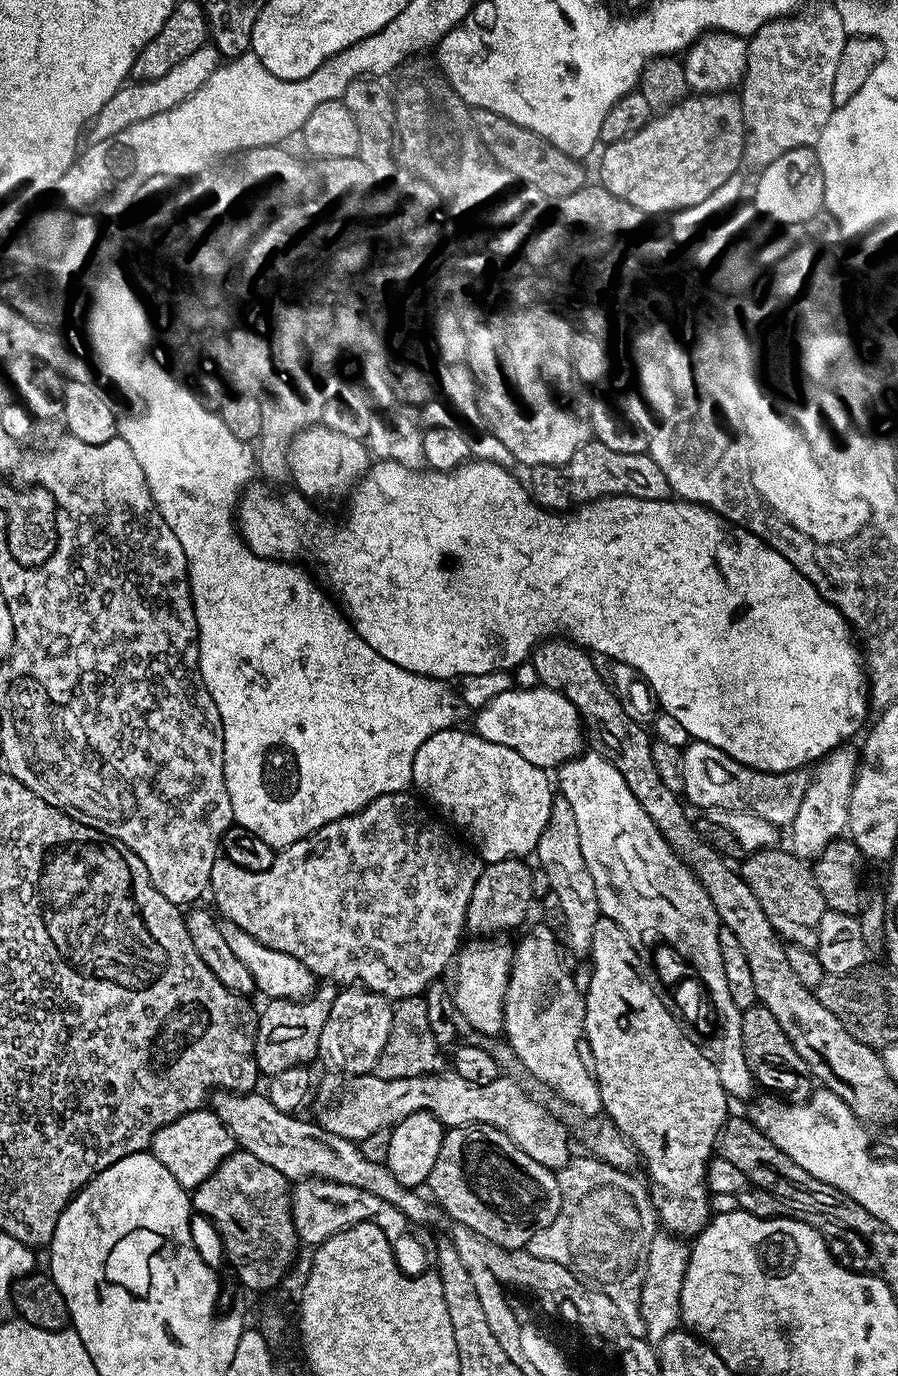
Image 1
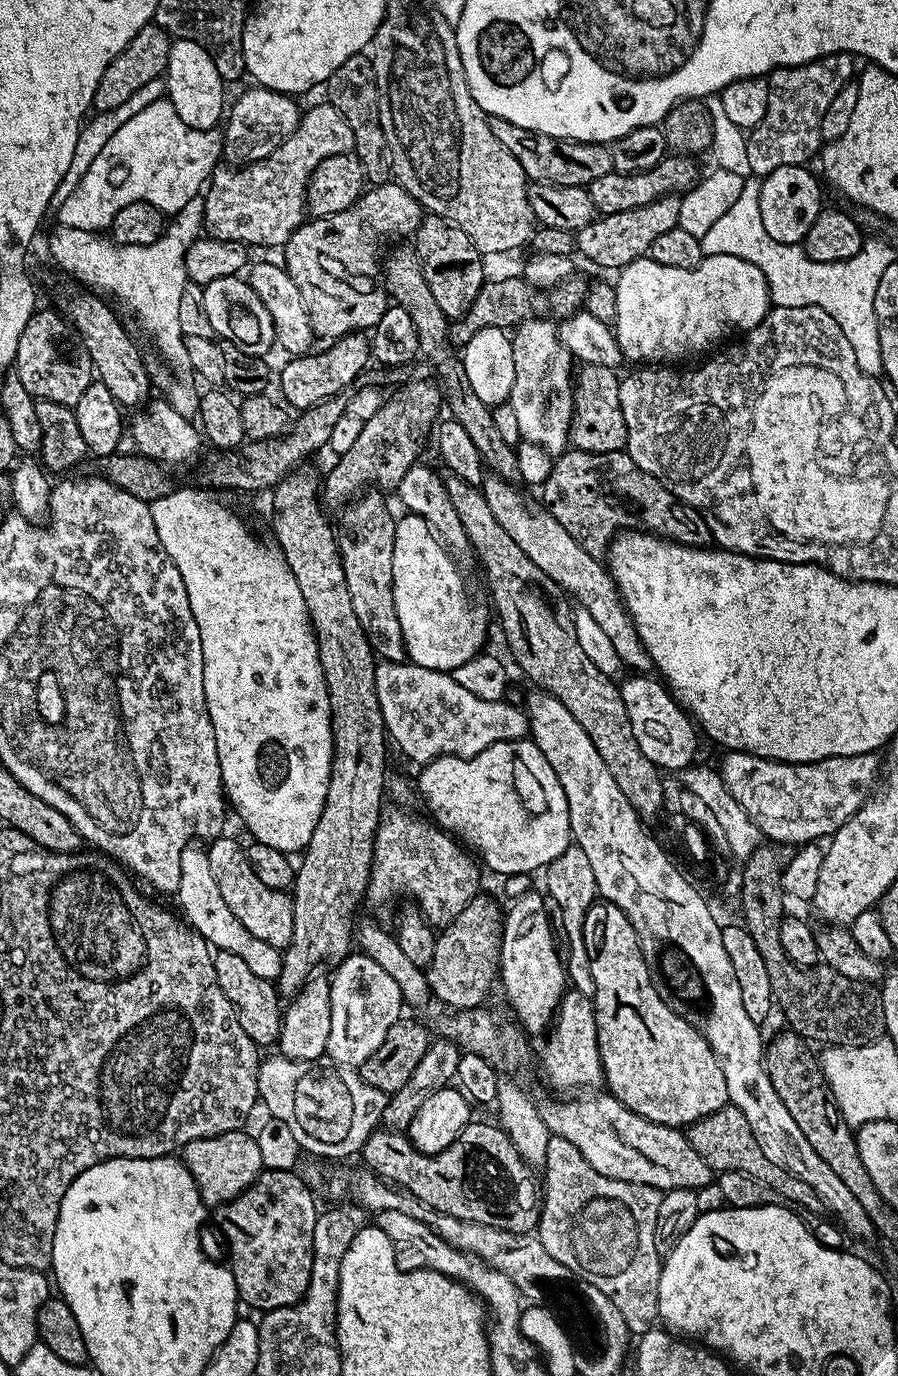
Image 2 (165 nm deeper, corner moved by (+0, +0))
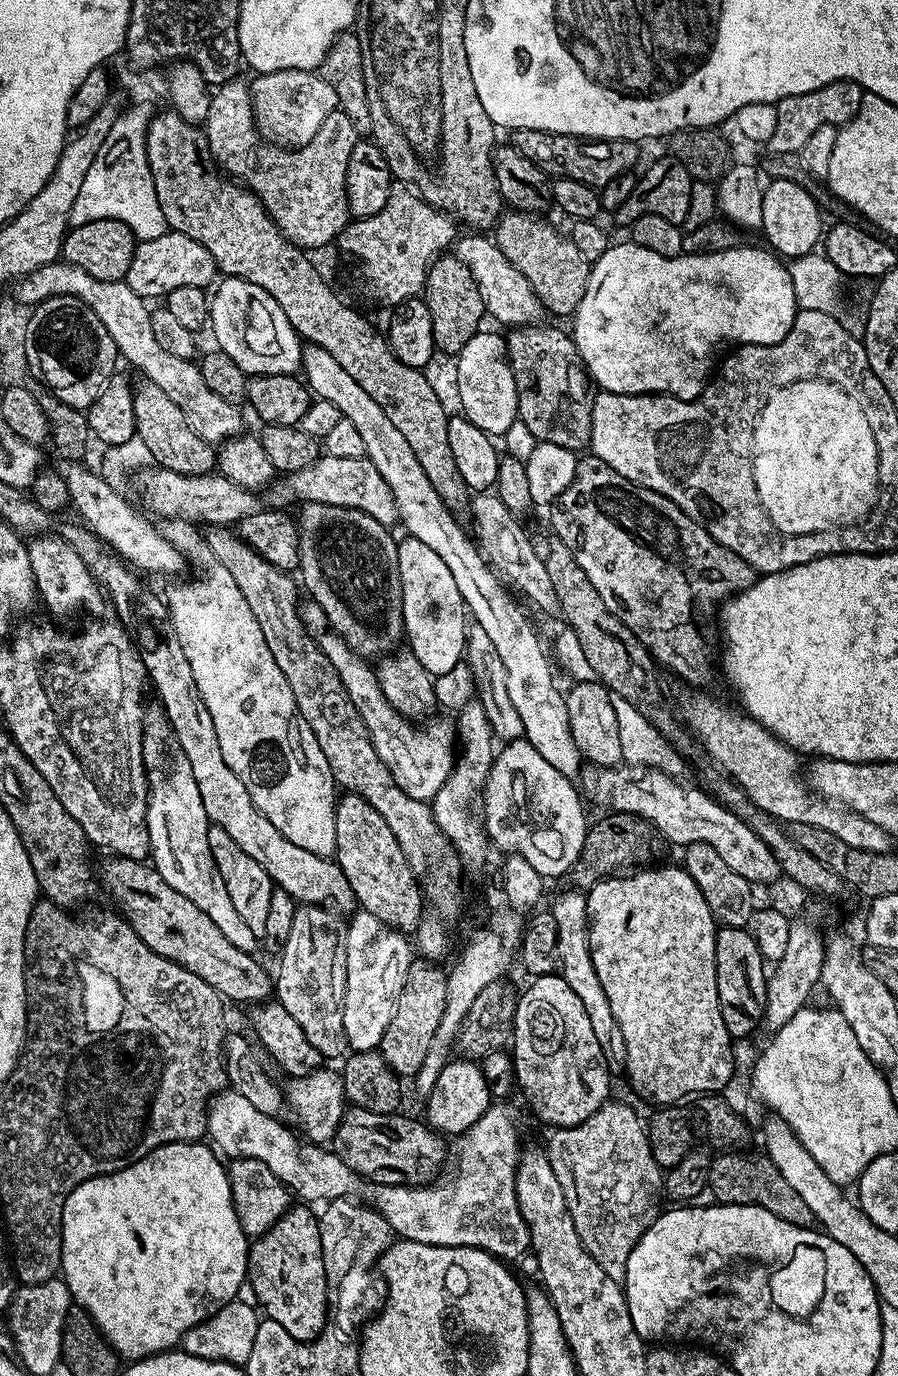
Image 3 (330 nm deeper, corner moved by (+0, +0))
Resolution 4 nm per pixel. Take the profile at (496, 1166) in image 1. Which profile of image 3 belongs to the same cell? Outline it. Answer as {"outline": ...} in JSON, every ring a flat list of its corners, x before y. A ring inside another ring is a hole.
{"outline":[[355,1106,345,1111,342,1122,338,1126,336,1135,330,1141,331,1151,335,1152,350,1170,357,1172,359,1176,372,1181,373,1184,406,1184,409,1186,423,1186,431,1184,445,1171,444,1159,449,1159,450,1148,444,1145,445,1137,437,1134,423,1119,411,1120,401,1114,378,1114,365,1108]]}

